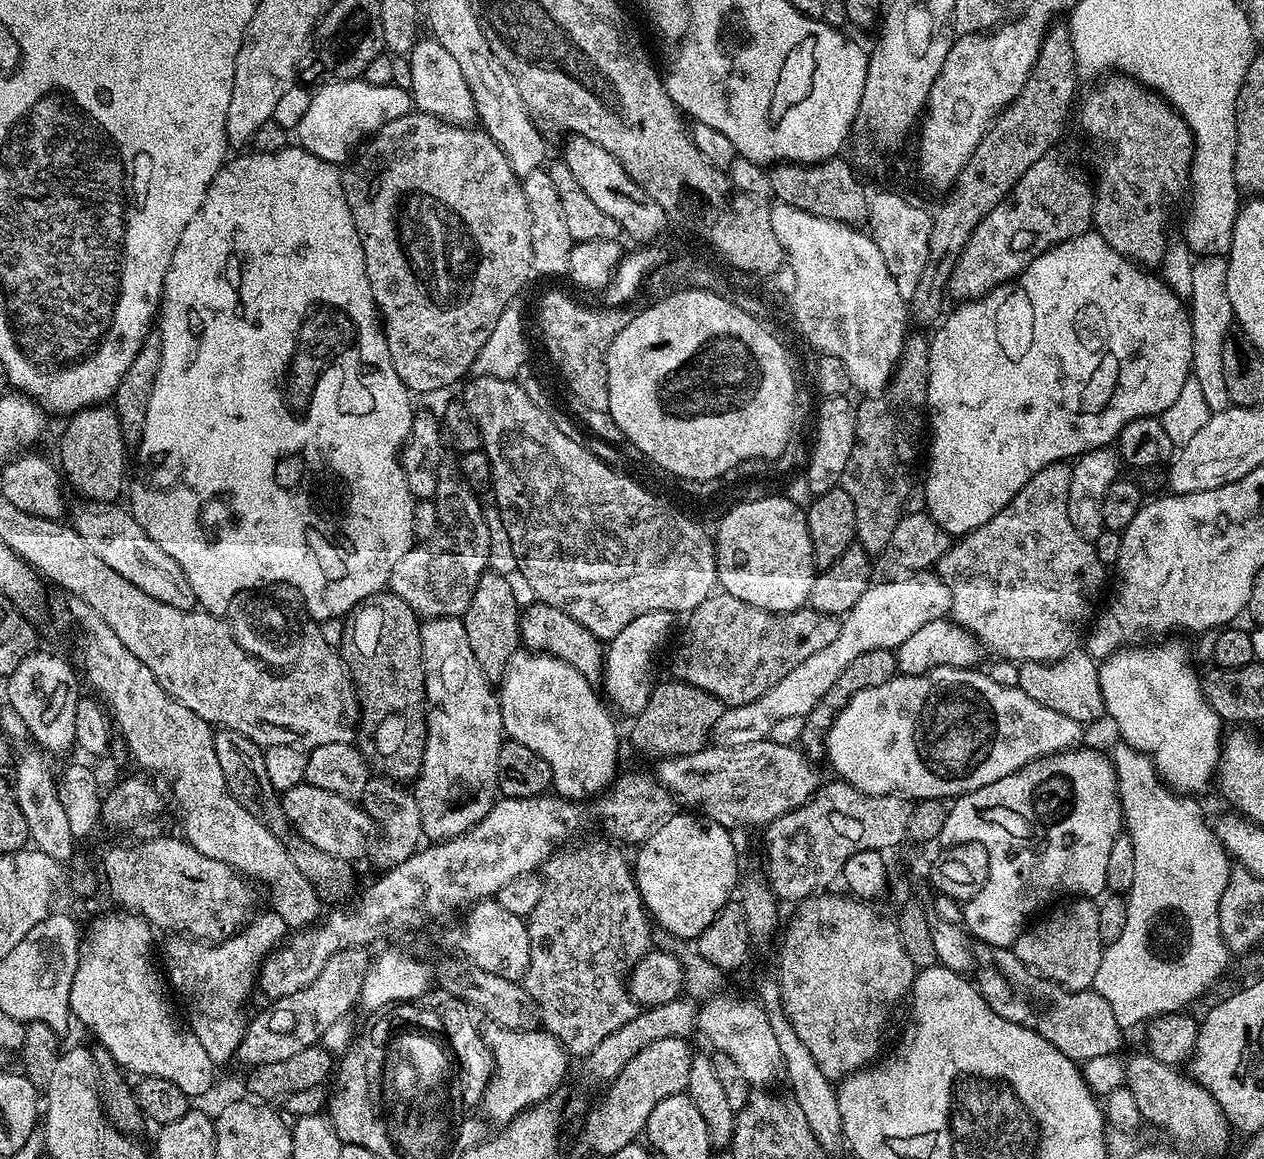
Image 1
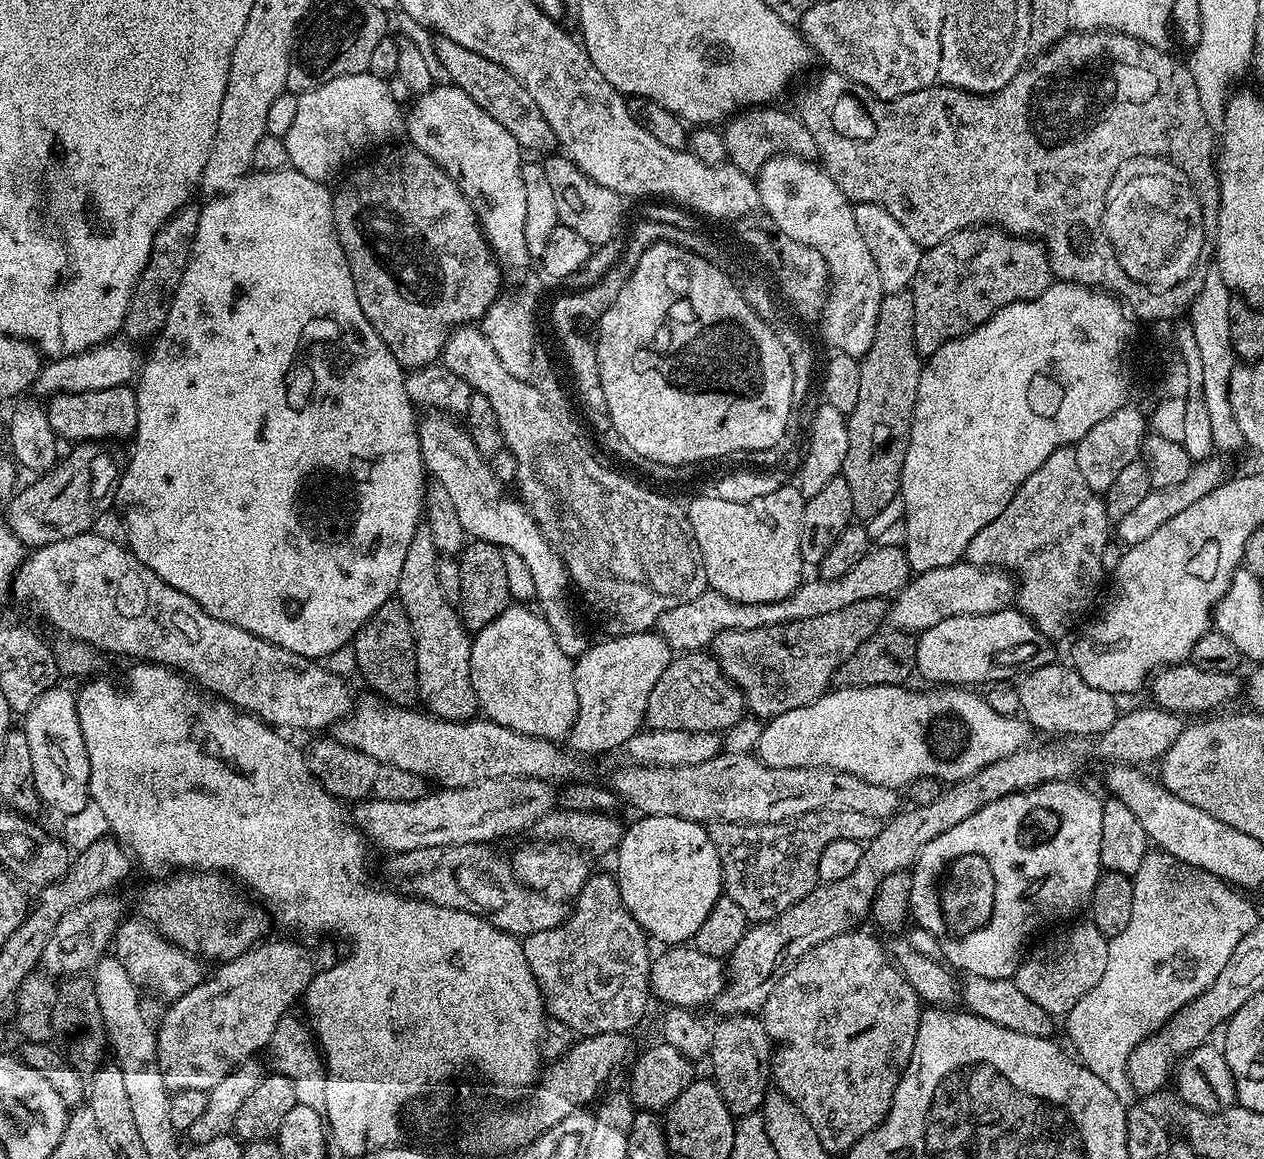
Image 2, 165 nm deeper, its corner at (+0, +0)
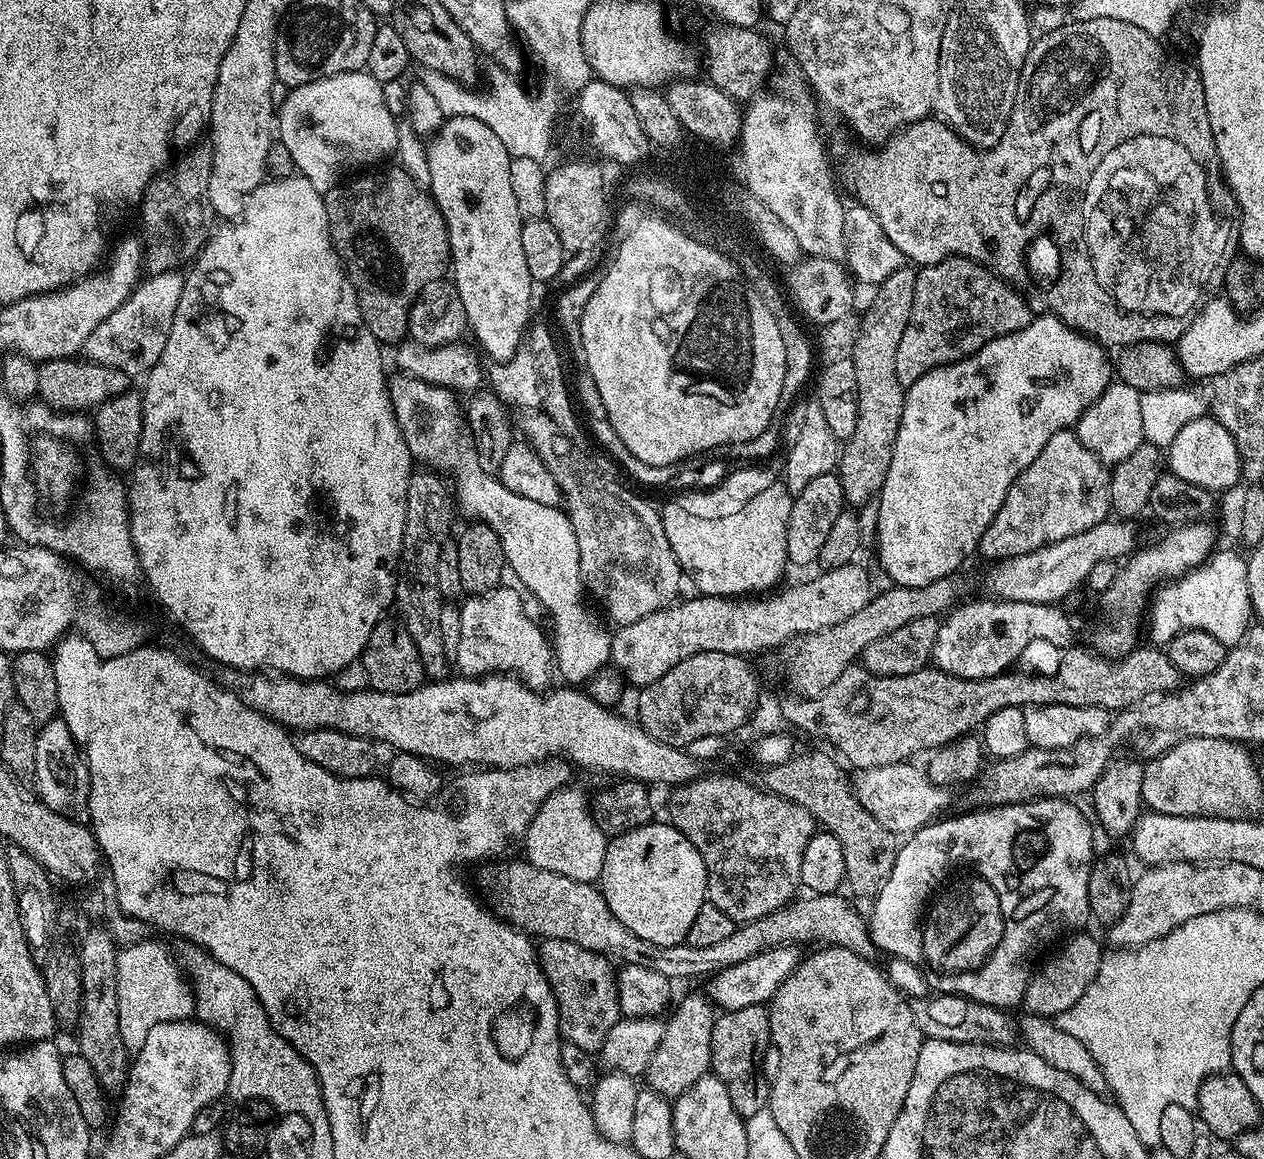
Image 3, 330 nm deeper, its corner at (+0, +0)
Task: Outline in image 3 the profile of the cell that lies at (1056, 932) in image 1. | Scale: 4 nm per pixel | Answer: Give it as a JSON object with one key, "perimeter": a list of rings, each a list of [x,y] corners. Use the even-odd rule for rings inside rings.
{"perimeter":[[[1084,934],[1073,935],[1069,939],[1073,940],[1061,952],[1054,953],[1041,968],[1039,965],[1033,971],[1022,1001],[1023,1007],[1028,1007],[1027,1011],[1031,1015],[1049,1018],[1062,1015],[1070,1010],[1070,1006],[1074,1006],[1074,1002],[1078,1002],[1078,998],[1082,998],[1082,994],[1086,994],[1086,986],[1094,982],[1105,953],[1100,952],[1100,944],[1094,937],[1080,935]]]}

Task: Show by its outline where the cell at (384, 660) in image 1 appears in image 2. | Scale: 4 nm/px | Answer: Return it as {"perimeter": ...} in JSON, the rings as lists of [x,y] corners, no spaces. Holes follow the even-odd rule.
{"perimeter":[[[398,598],[387,600],[360,627],[356,633],[354,647],[357,652],[359,675],[376,692],[381,692],[385,701],[397,706],[408,706],[418,696],[416,687],[416,636],[406,618],[406,610]]]}

